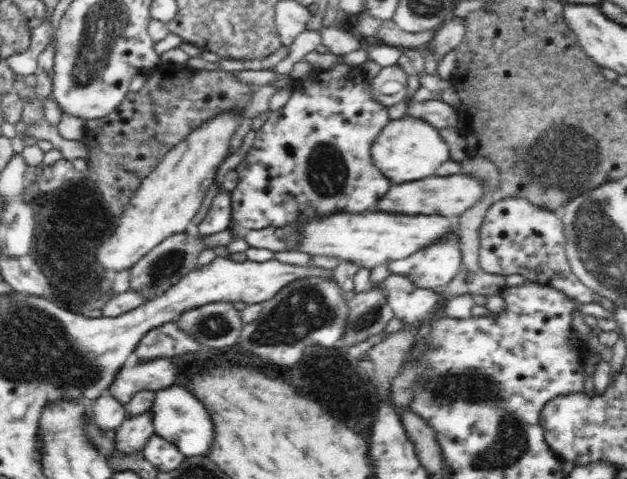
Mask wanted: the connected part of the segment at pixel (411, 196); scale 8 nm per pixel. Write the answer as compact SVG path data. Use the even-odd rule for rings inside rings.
M453 174L450 176L424 177L418 181L392 184L388 193L372 207L373 211L384 213L403 213L404 215L441 215L456 218L470 209L483 196L481 179L471 175Z

